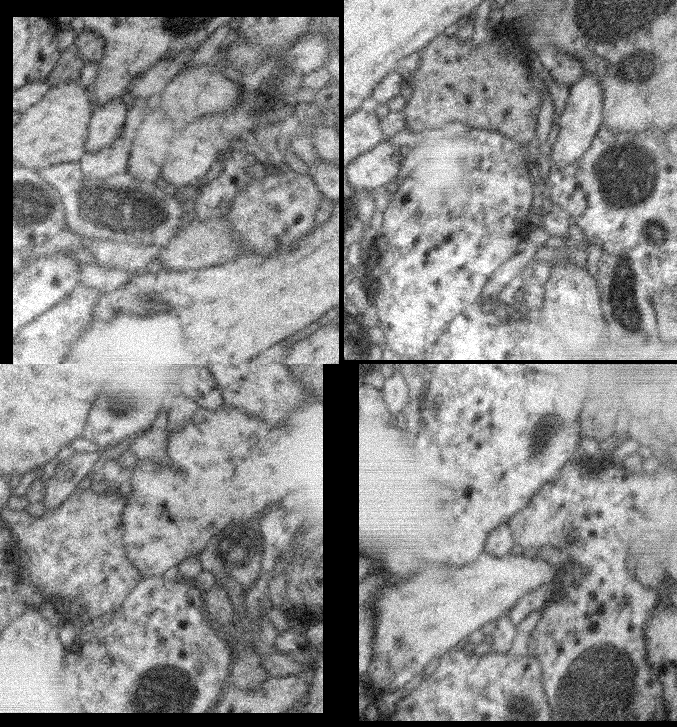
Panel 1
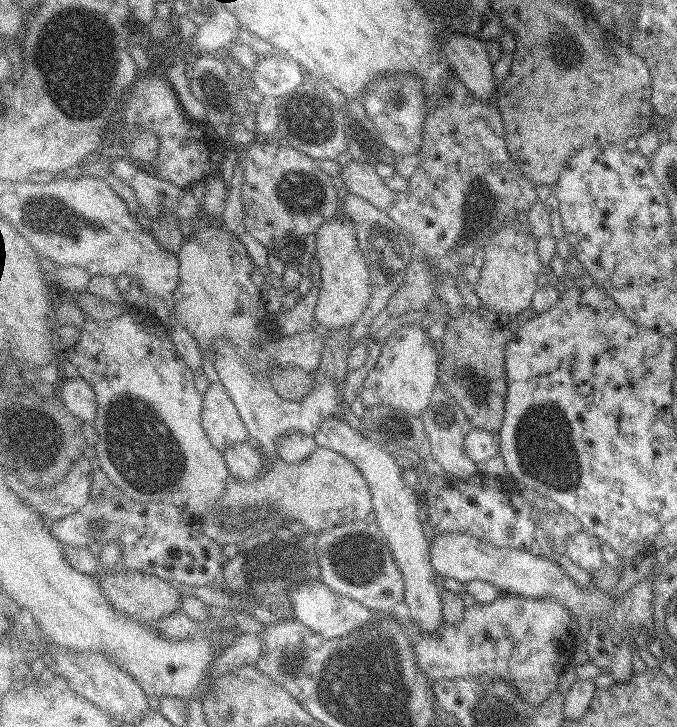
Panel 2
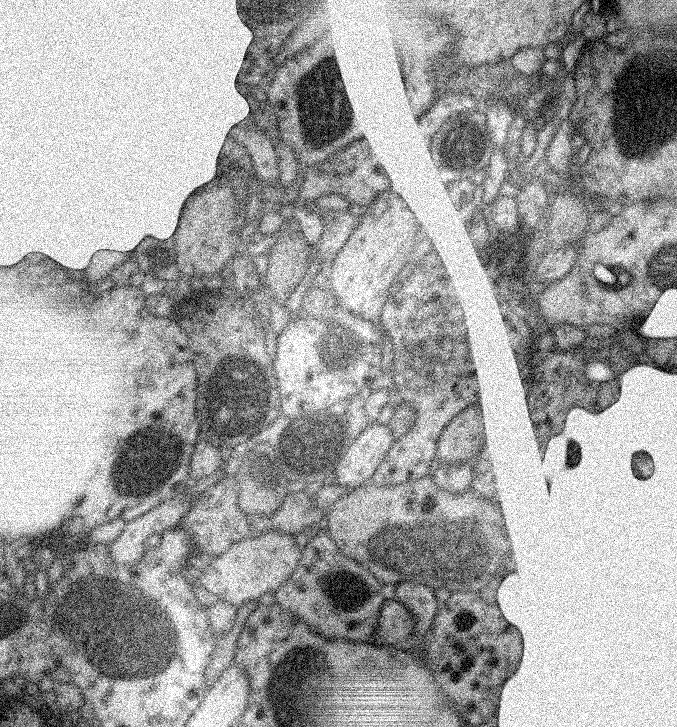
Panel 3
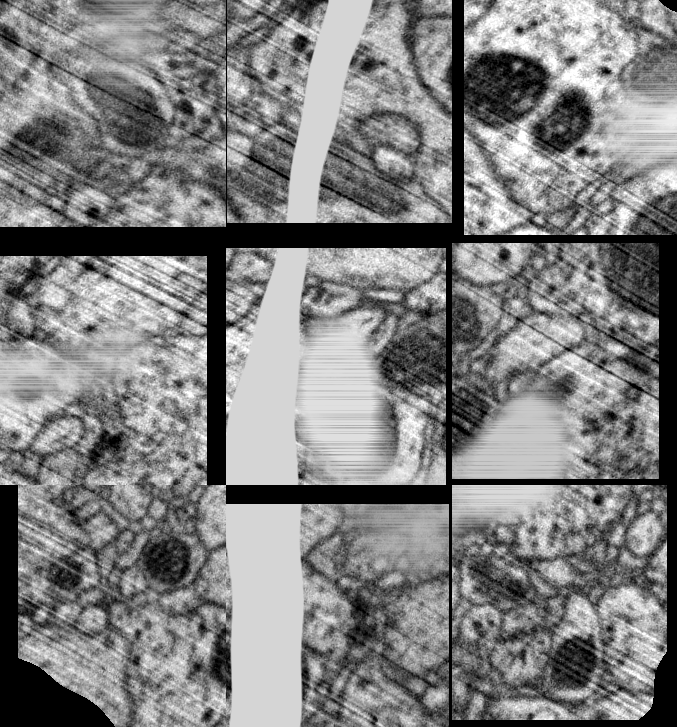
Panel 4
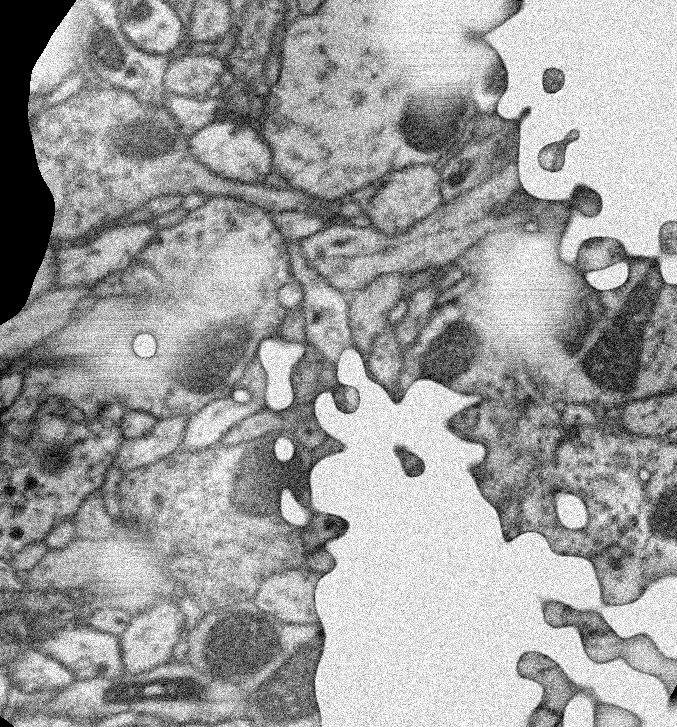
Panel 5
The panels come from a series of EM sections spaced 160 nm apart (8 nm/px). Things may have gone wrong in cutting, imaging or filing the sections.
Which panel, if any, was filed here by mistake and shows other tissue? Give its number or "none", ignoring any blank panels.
5

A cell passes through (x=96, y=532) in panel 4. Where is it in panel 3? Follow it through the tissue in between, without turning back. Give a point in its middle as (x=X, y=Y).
(x=559, y=155)

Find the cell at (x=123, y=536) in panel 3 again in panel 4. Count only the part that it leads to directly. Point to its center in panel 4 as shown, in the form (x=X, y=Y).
(x=533, y=340)

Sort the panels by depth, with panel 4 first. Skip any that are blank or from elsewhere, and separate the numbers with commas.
4, 3, 2, 1

